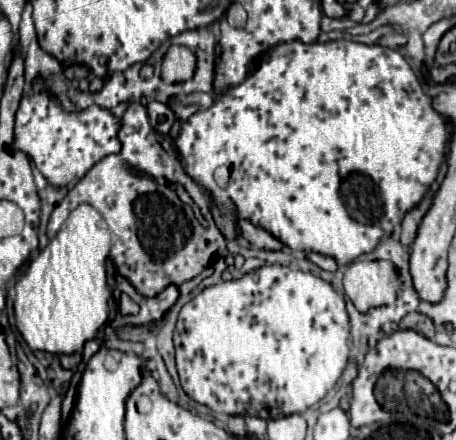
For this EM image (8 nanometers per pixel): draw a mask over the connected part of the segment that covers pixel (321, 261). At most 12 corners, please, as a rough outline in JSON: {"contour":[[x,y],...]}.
{"contour":[[312,253],[310,259],[326,269],[336,271],[336,261],[332,257],[324,257]]}

